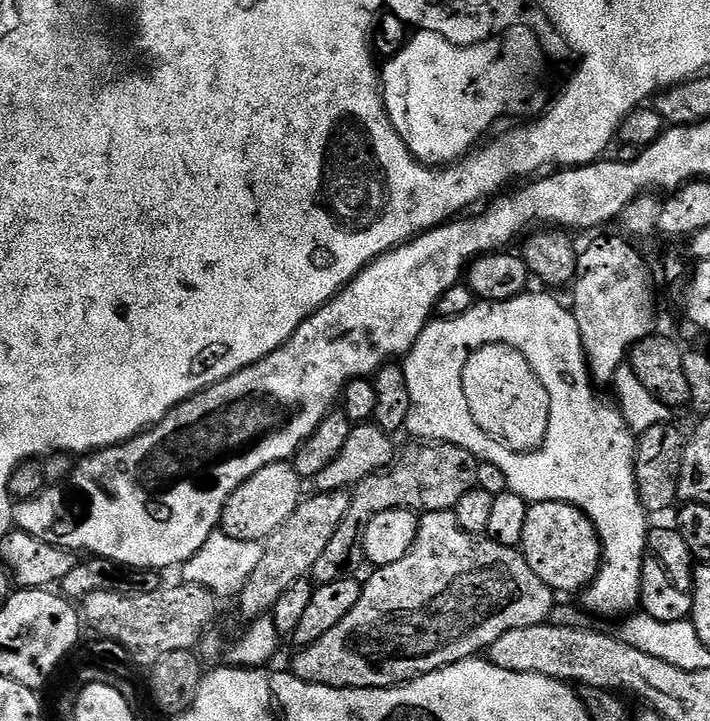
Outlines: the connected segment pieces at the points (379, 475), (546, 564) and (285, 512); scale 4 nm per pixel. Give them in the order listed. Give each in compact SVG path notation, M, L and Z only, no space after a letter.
M424 442L420 448L412 448L401 455L391 468L376 472L370 478L362 478L350 492L350 510L346 510L346 518L334 530L334 538L330 538L326 550L314 562L310 576L317 585L349 579L352 567L358 560L358 545L363 541L366 526L378 514L391 508L411 508L417 514L426 512L447 512L455 509L458 498L476 487L478 478L478 461L466 450L453 444Z
M542 502L529 507L526 514L526 530L522 530L520 548L530 570L534 570L534 574L538 574L538 578L542 578L542 582L546 582L546 586L550 586L553 593L556 594L560 594L560 592L583 593L598 574L602 559L600 539L590 518L586 518L586 514L582 510L562 502Z
M291 463L271 464L258 470L258 474L246 478L246 482L242 482L242 486L238 486L234 494L230 494L222 510L219 531L239 540L261 542L267 540L300 505L302 499L300 487L302 487L300 475L292 469Z

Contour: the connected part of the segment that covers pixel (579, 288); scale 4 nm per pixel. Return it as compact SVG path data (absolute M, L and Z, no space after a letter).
M602 236L594 239L585 250L583 247L579 253L576 279L572 283L574 296L572 304L570 303L570 311L578 323L589 376L600 388L606 384L611 385L615 381L633 345L642 338L653 335L657 329L655 328L656 302L650 270L641 254L630 244L632 242L625 237L622 238Z

